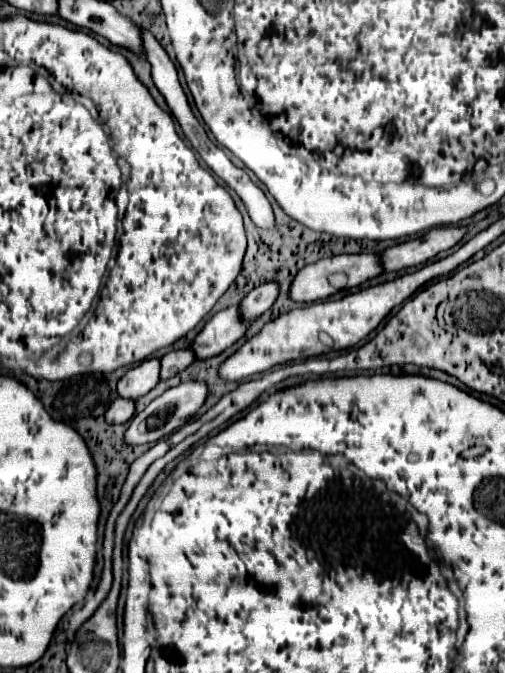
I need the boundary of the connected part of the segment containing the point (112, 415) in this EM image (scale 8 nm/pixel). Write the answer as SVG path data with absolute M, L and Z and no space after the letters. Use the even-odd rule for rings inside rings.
M116 399L106 413L106 423L116 425L116 423L126 423L134 415L134 405L136 401L132 399Z

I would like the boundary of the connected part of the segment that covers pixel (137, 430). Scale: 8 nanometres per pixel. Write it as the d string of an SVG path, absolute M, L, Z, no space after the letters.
M182 383L172 389L168 389L164 395L156 397L142 413L134 415L130 419L130 427L124 433L126 445L144 445L144 443L156 443L164 439L166 435L174 433L178 427L182 427L204 403L206 399L206 385L204 383Z

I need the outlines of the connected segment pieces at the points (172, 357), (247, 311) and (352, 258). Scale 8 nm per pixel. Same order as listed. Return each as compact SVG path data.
M190 349L166 353L164 357L160 357L160 381L166 381L166 379L174 377L176 373L184 371L192 361L194 361L194 355Z
M264 283L250 291L242 301L240 301L240 315L244 323L252 323L256 317L260 317L266 309L272 307L274 299L278 295L278 285L276 283Z
M334 255L334 257L328 257L318 263L302 267L296 273L296 277L292 279L288 297L296 303L314 303L314 301L320 301L320 299L326 299L326 297L338 293L342 287L356 287L380 273L382 273L382 269L374 255Z

